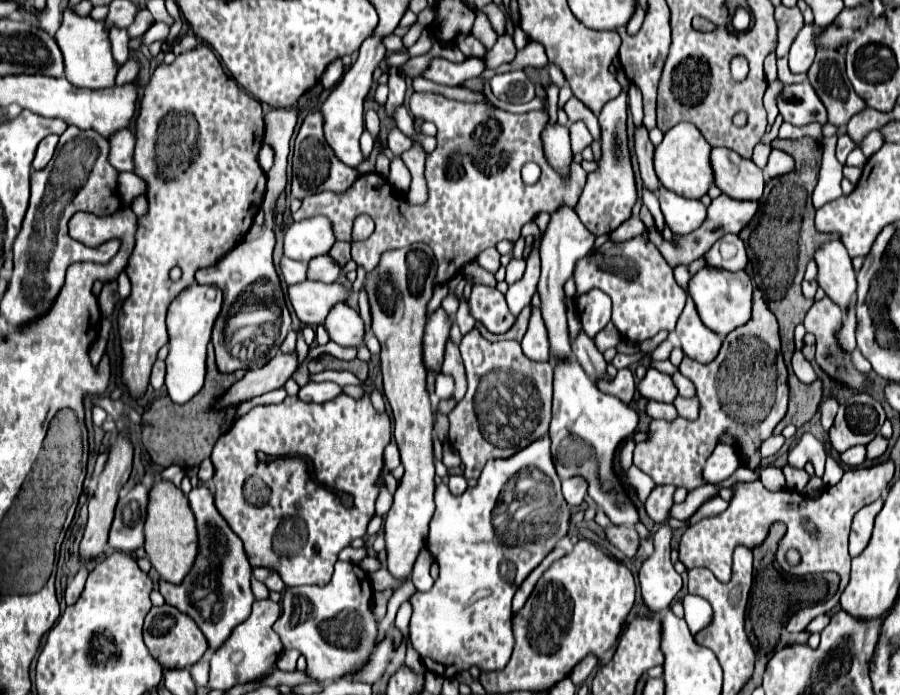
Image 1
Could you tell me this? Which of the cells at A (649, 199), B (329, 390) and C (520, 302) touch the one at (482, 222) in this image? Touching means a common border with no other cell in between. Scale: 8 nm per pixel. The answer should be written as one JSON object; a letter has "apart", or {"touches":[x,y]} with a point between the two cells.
{"A":"apart","B":"apart","C":{"touches":[523,226]}}

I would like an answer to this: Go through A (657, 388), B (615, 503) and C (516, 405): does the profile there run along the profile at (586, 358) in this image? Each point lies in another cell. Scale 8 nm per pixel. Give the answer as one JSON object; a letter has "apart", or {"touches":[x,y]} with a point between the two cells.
{"A":"apart","B":{"touches":[584,370]},"C":"apart"}

